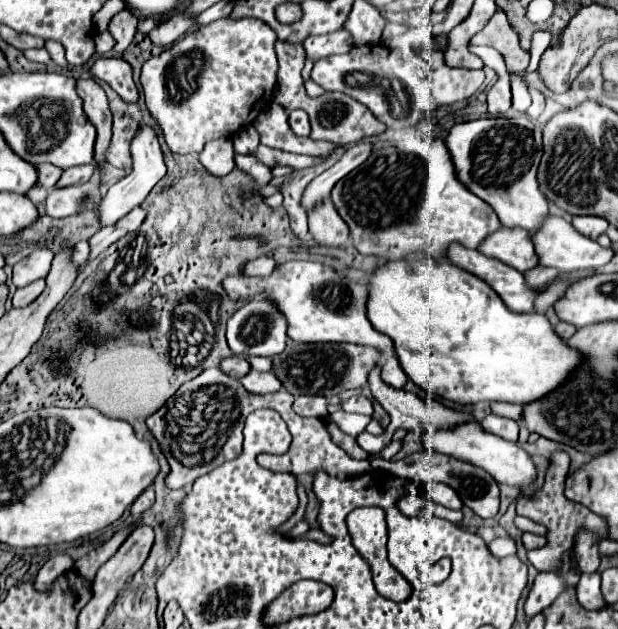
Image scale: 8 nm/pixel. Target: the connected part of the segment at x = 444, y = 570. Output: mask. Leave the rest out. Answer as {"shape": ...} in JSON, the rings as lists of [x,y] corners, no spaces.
{"shape":[[[440,559],[434,567],[432,567],[432,583],[440,583],[450,575],[450,559]]]}

